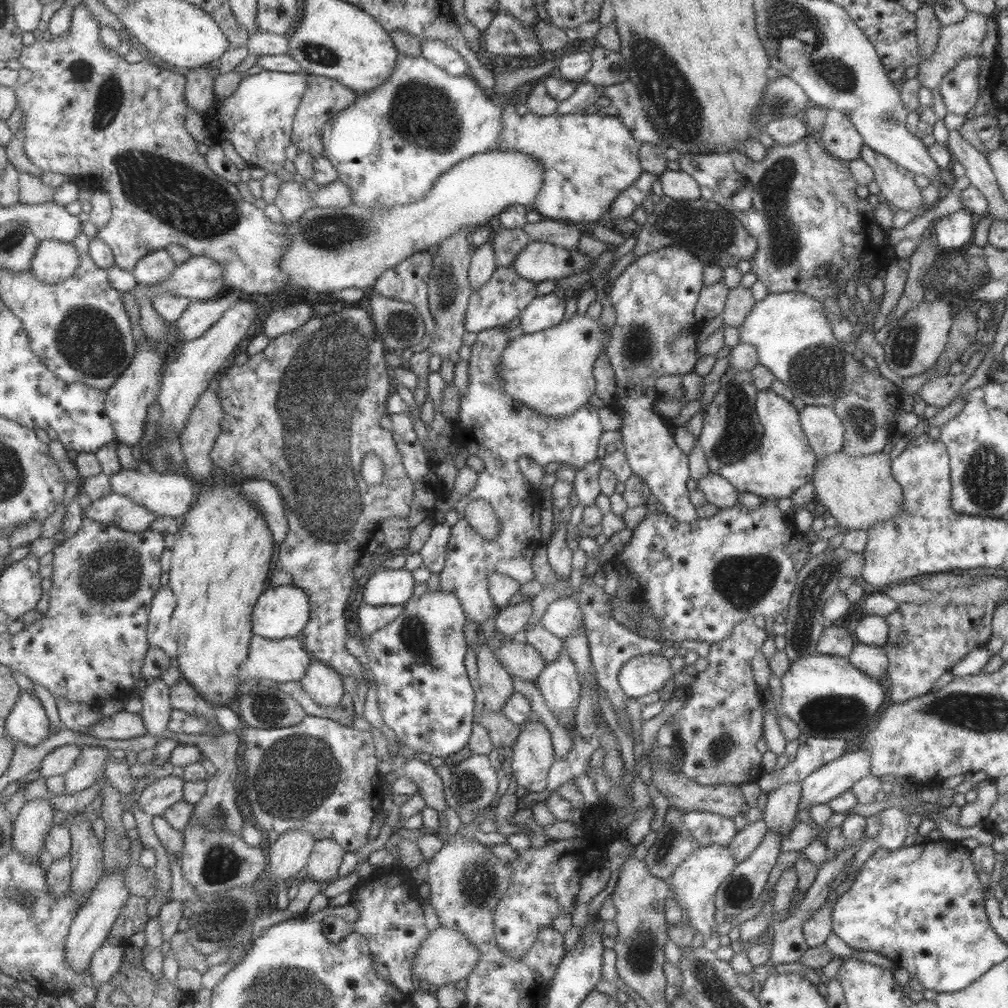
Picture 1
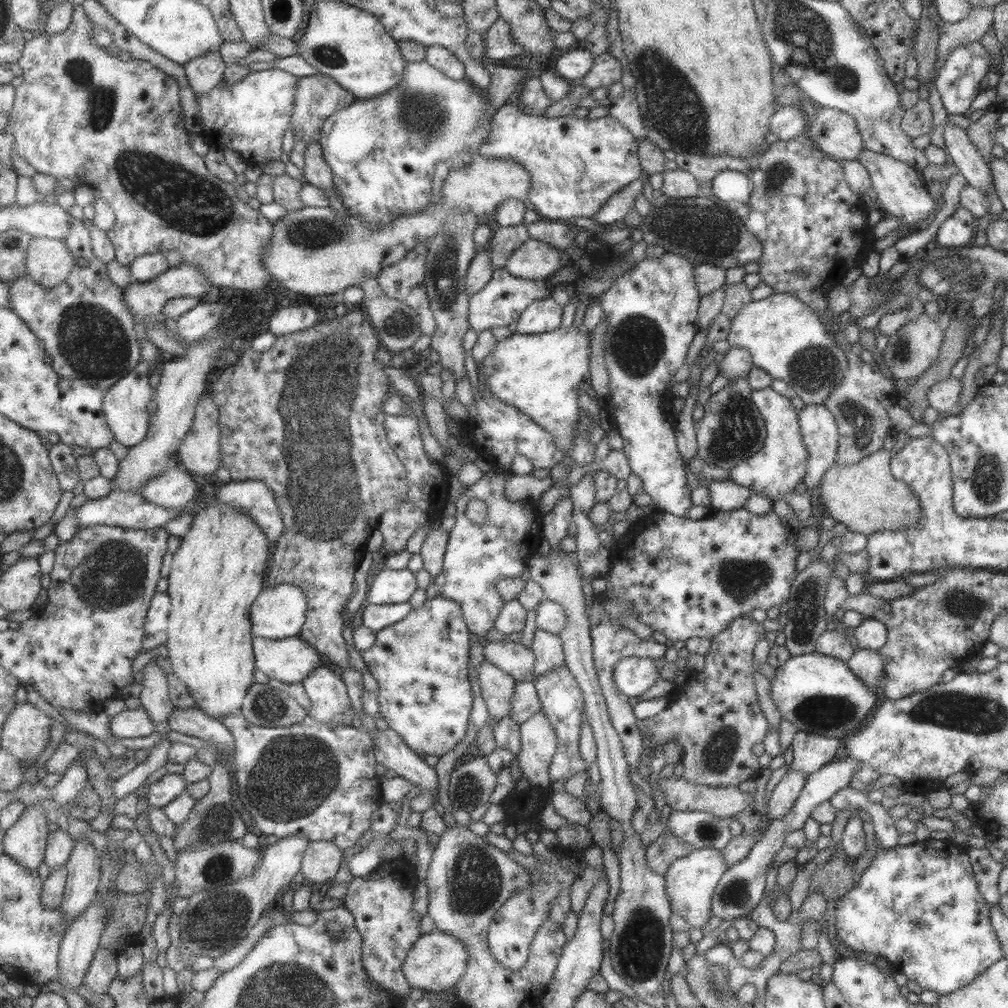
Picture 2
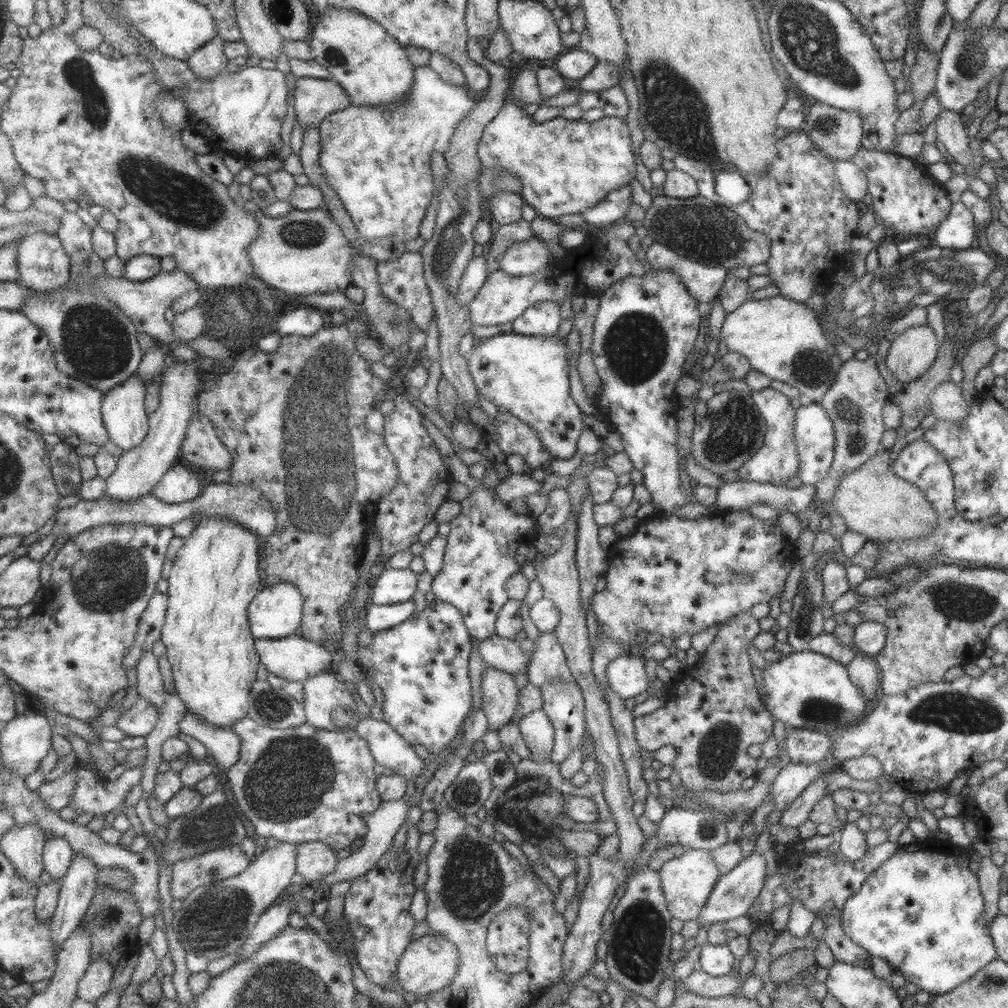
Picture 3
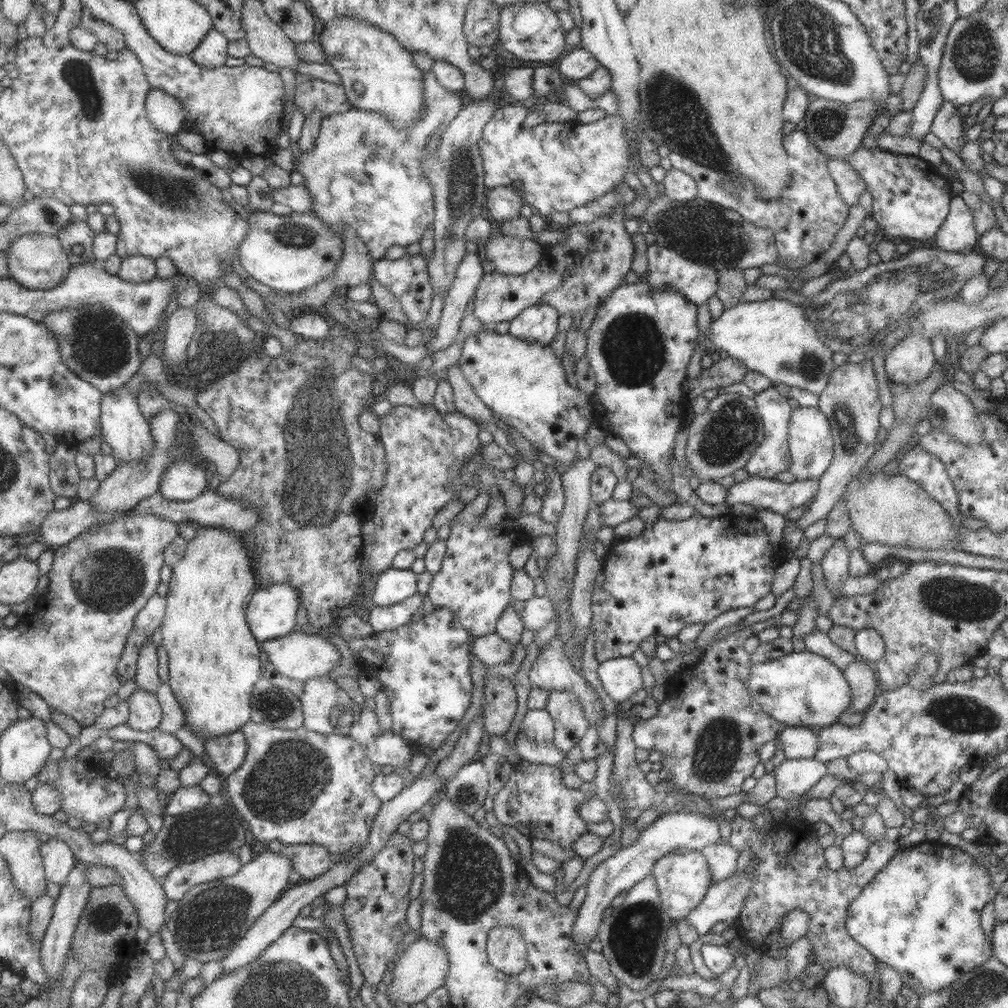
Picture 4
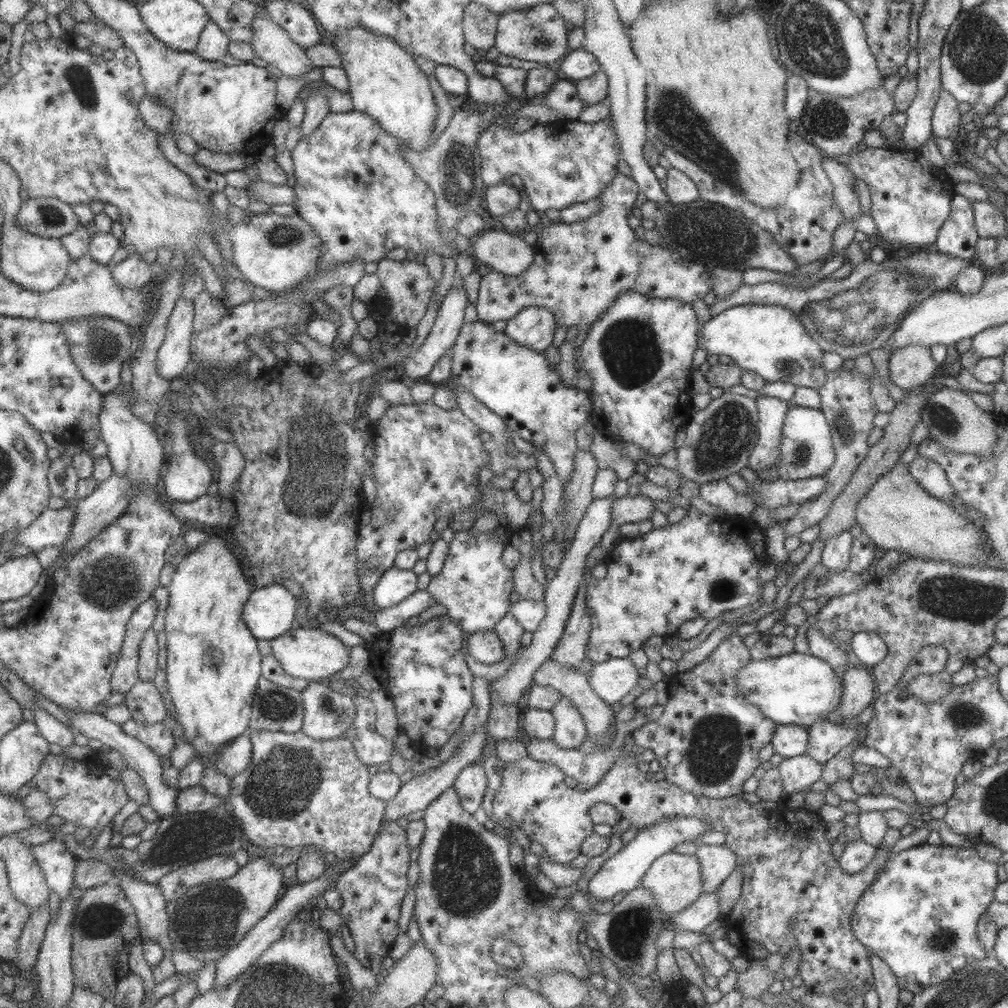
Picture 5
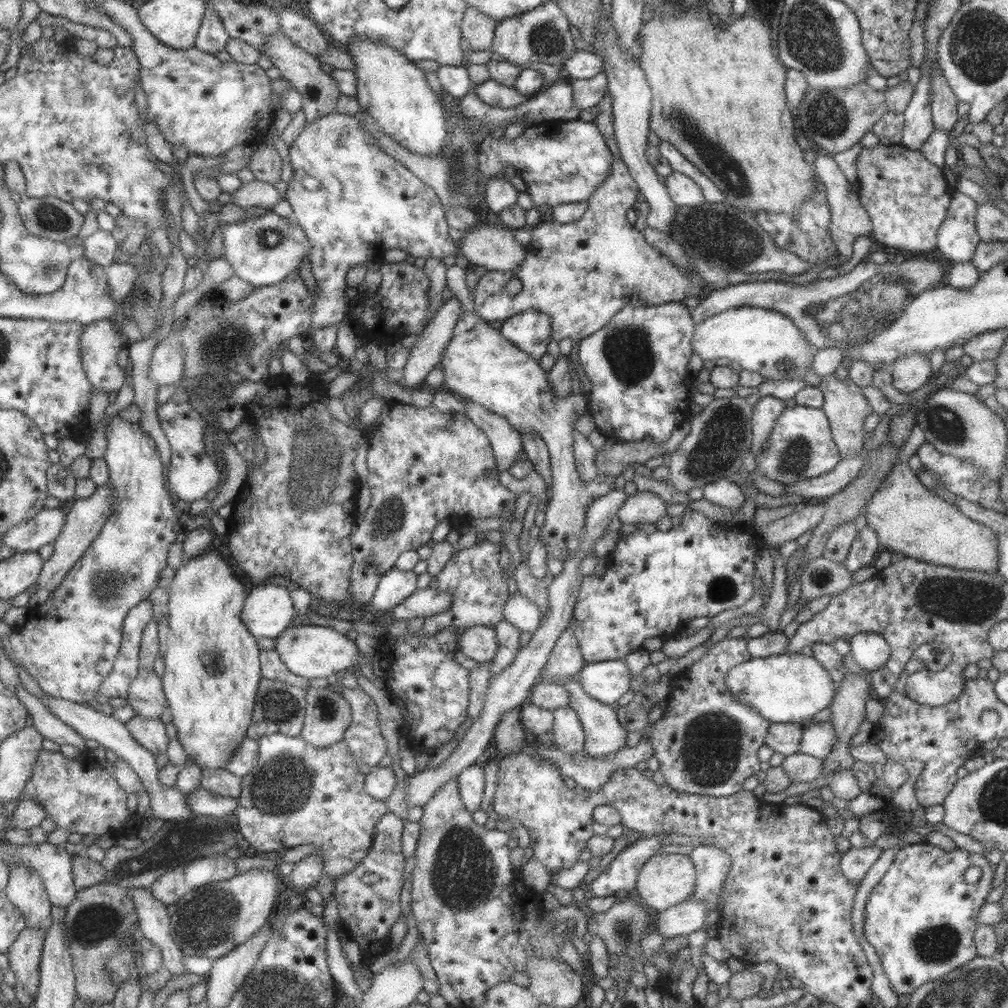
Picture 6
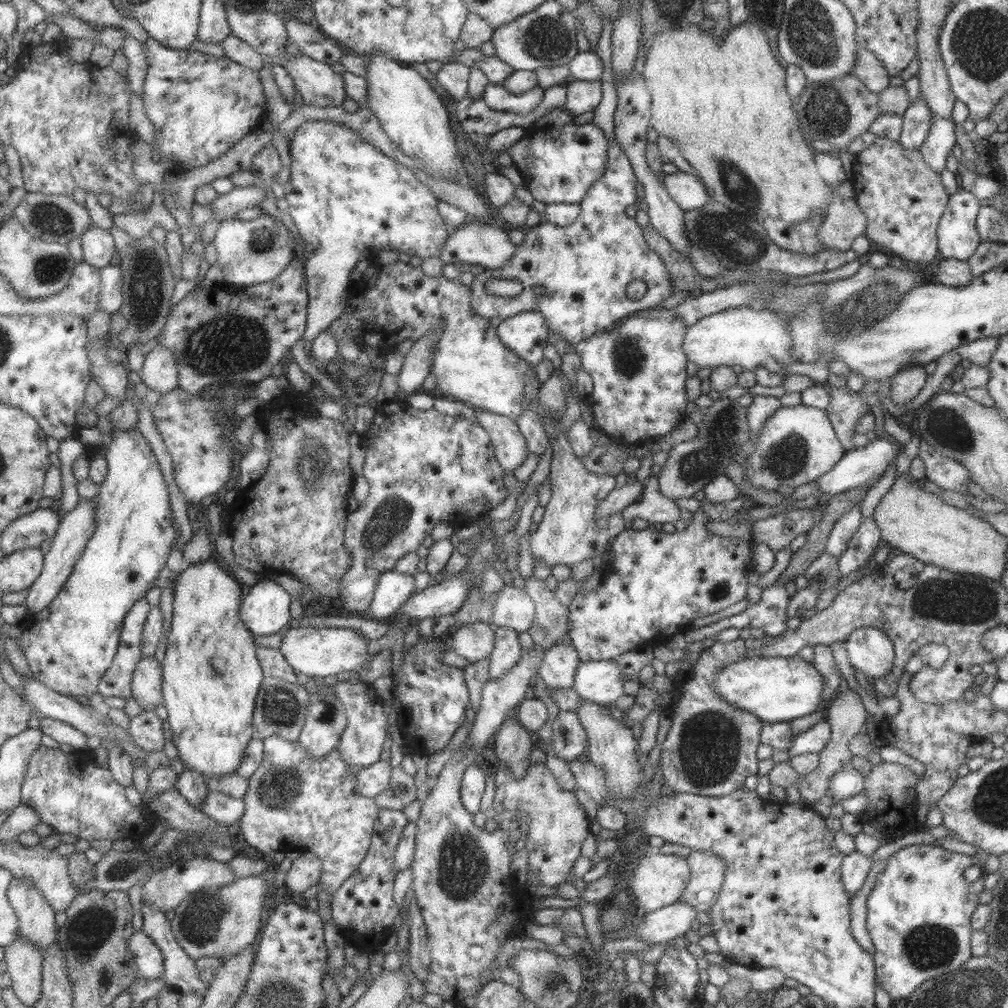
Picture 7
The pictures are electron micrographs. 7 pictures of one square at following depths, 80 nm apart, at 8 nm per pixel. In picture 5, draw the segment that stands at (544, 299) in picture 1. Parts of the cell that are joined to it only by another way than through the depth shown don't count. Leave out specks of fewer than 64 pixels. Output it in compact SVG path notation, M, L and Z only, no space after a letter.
M530 306L507 320L503 333L521 346L543 353L551 344L555 328L556 320L551 311L545 307Z

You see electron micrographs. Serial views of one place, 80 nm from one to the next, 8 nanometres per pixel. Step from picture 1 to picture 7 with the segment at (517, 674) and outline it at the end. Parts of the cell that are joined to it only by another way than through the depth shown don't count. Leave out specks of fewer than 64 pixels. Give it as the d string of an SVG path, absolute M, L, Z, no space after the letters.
M473 623L456 628L450 648L468 662L489 658L493 651L494 628L487 623Z

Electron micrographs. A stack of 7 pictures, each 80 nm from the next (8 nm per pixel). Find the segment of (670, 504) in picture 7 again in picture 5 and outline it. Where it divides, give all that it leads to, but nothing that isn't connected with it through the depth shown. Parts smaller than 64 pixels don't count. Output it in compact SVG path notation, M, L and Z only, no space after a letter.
M628 494L623 497L615 497L610 508L611 524L621 525L625 522L649 520L649 515L654 510L650 499L642 494L635 497L630 497Z

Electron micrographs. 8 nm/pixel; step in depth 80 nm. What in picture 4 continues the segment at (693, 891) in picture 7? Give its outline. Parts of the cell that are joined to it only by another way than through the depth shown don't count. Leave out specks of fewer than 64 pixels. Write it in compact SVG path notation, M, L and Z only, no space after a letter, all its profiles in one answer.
M727 842L704 846L699 852L705 857L709 865L712 874L710 884L723 880L734 873L737 856L740 853Z

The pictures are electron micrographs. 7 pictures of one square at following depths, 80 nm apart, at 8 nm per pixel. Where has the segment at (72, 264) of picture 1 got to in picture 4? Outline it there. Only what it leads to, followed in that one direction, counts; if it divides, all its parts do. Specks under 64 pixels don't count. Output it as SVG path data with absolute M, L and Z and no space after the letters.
M35 233L23 235L7 251L11 279L24 284L27 288L48 291L57 288L71 273L71 260L67 249L58 236Z

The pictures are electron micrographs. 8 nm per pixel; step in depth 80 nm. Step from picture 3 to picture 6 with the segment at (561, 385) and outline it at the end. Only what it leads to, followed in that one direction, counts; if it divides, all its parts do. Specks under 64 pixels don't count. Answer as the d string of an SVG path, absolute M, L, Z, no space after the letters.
M463 311L455 323L454 339L444 350L443 360L441 362L444 372L444 380L447 388L453 391L462 399L472 400L476 404L482 405L497 416L501 416L513 425L515 432L523 433L530 430L536 434L547 447L550 456L550 471L552 476L551 496L547 503L545 519L540 533L532 541L537 540L543 543L545 550L550 556L557 560L567 560L580 545L580 534L584 525L584 516L588 504L591 504L595 498L599 498L613 488L614 476L603 473L603 476L597 476L591 480L582 480L578 477L574 465L574 456L572 453L572 444L574 441L573 419L588 413L587 393L581 390L580 393L569 393L566 397L556 397L554 388L551 388L548 381L548 372L543 370L540 362L533 358L527 352L519 350L515 344L511 344L506 337L497 329L492 328L489 322L477 316L474 312L467 313Z

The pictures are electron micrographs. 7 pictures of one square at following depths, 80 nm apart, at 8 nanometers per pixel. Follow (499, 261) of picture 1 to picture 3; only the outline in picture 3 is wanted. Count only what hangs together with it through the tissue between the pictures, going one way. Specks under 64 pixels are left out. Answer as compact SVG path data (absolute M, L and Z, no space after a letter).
M523 219L516 220L511 224L499 225L493 237L491 237L491 244L485 246L485 266L487 272L494 272L499 267L499 259L503 257L506 248L511 246L511 243L519 242L525 239L535 238L531 232L530 224Z

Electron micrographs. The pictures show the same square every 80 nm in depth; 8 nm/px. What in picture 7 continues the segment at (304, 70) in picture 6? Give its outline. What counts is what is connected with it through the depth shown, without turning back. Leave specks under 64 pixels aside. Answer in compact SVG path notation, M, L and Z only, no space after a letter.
M301 52L300 55L289 59L283 66L289 71L294 78L296 87L302 95L304 104L325 108L329 106L342 106L348 96L345 88L345 79L341 73L333 72L331 65L326 62L317 60L312 56Z

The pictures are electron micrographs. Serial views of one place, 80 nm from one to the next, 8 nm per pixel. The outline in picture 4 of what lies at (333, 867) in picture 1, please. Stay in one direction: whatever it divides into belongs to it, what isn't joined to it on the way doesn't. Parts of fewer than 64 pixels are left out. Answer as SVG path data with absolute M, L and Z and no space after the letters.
M301 844L301 846L289 846L285 850L289 856L293 856L294 870L298 872L302 881L312 881L323 876L335 864L331 851L322 844Z

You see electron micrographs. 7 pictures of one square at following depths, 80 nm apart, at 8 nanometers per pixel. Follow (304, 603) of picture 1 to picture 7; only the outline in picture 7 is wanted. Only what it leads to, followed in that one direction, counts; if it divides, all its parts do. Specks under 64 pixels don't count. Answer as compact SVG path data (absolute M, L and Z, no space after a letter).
M261 578L245 596L240 618L256 637L277 634L293 620L291 594L277 582Z

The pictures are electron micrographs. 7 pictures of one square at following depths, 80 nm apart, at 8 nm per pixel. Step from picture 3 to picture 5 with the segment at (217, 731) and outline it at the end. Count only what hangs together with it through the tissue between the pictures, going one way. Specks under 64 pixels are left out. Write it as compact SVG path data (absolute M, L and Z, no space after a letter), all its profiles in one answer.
M243 734L231 744L227 744L216 760L216 768L229 777L242 773L253 764L253 741L250 735Z

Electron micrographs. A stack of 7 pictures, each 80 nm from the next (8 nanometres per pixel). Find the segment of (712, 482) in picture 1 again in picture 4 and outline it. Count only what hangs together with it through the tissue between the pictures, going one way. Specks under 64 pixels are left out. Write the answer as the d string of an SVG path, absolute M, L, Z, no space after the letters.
M747 477L726 489L724 502L728 507L748 504L754 509L767 509L784 515L791 508L809 504L817 489L817 478L783 483L775 478Z

